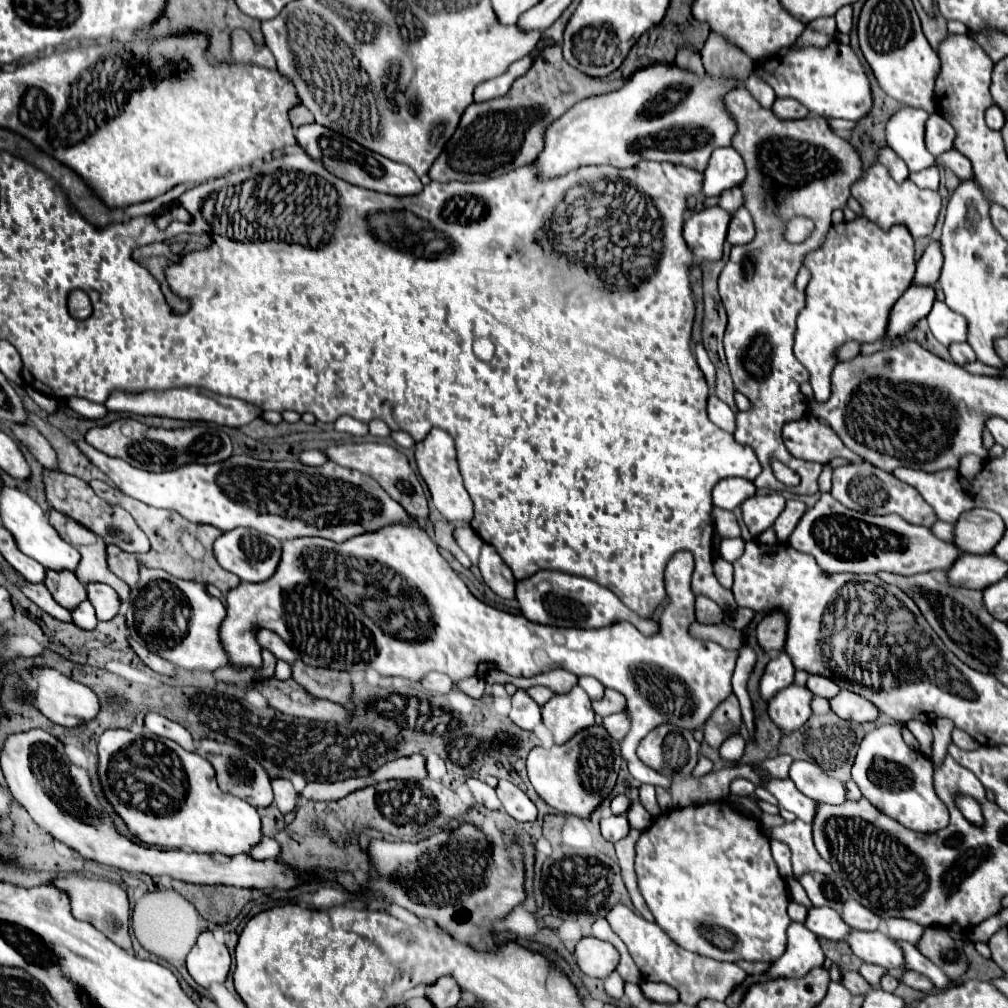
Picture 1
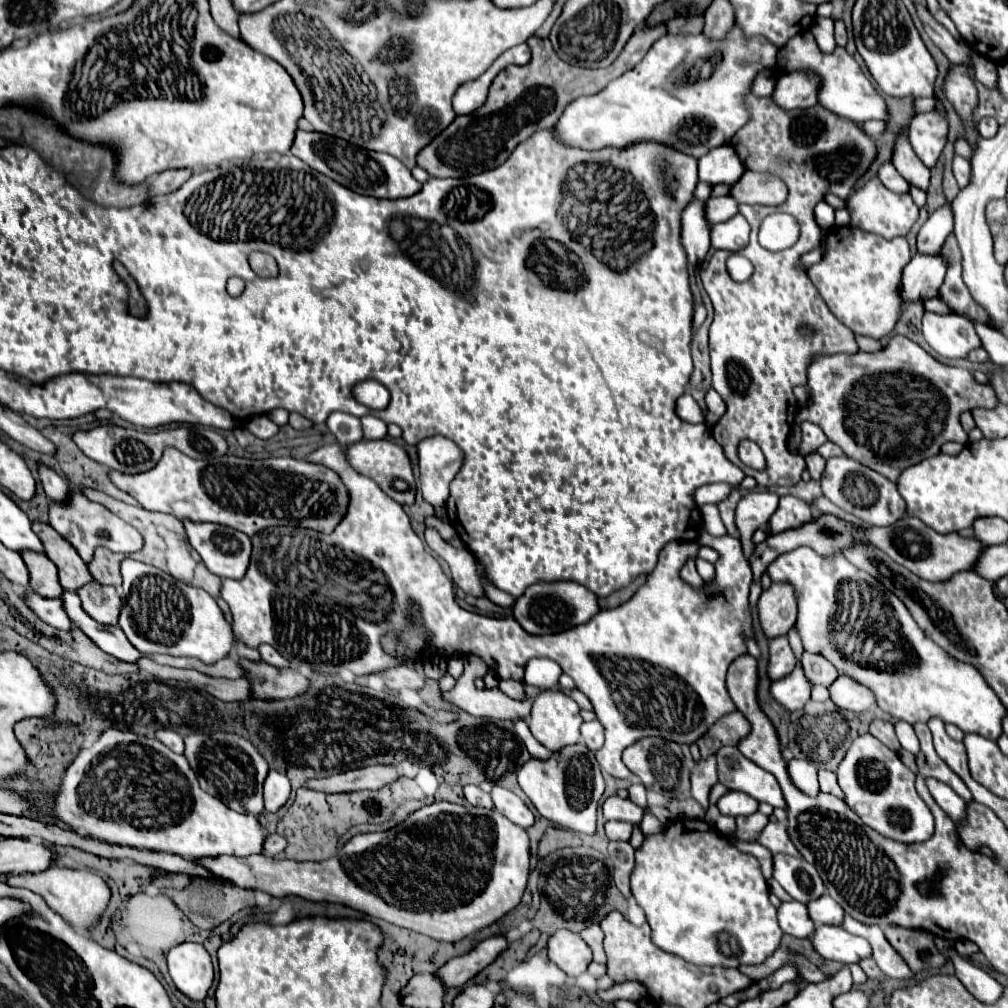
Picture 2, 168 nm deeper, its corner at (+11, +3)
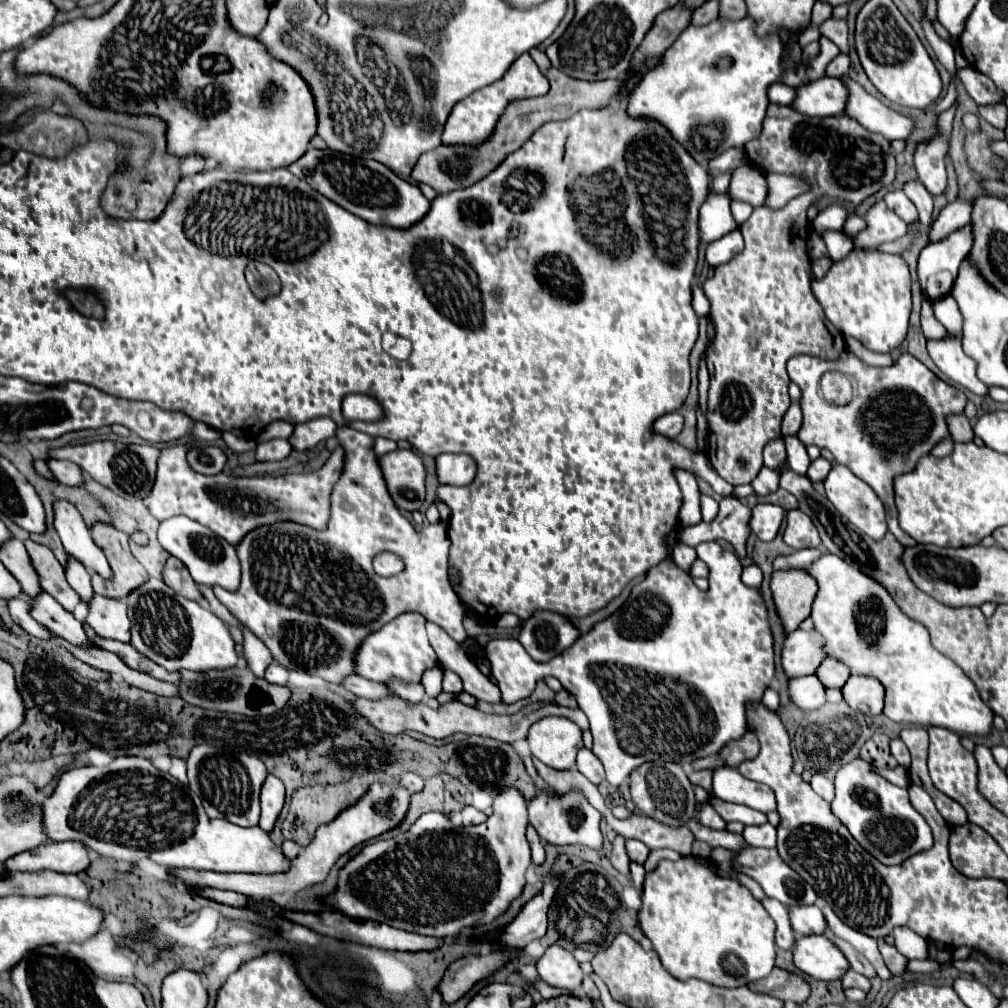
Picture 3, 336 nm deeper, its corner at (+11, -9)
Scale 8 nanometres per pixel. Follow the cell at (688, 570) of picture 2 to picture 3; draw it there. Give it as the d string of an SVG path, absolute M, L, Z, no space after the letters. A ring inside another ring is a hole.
M678 543L674 549L672 549L672 559L678 567L682 567L686 573L690 573L690 567L692 563L696 561L696 551L684 543Z

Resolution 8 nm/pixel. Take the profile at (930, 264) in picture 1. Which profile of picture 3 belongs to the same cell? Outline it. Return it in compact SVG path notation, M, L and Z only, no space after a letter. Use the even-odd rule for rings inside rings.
M956 199L954 203L948 203L930 227L930 233L928 233L930 243L938 243L942 237L948 237L952 231L958 231L964 225L970 225L970 213L972 213L972 203L968 201Z

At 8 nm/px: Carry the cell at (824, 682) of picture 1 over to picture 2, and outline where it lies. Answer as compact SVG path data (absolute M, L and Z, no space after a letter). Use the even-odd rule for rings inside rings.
M804 651L804 655L800 657L800 663L802 663L802 669L804 669L806 677L812 683L820 683L820 685L830 687L832 681L840 675L838 669L828 659L824 659L822 655L814 655L814 653Z

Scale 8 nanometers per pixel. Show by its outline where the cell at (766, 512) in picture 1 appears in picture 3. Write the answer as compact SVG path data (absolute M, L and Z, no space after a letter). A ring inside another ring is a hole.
M758 503L752 507L752 517L750 517L750 529L752 533L762 539L762 541L772 541L780 529L784 517L784 509L772 503Z

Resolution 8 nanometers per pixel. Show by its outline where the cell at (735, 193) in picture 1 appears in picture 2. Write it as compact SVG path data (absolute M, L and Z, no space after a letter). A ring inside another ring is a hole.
M746 171L738 183L732 185L730 193L738 203L750 205L780 205L784 203L788 189L780 177L770 173Z

